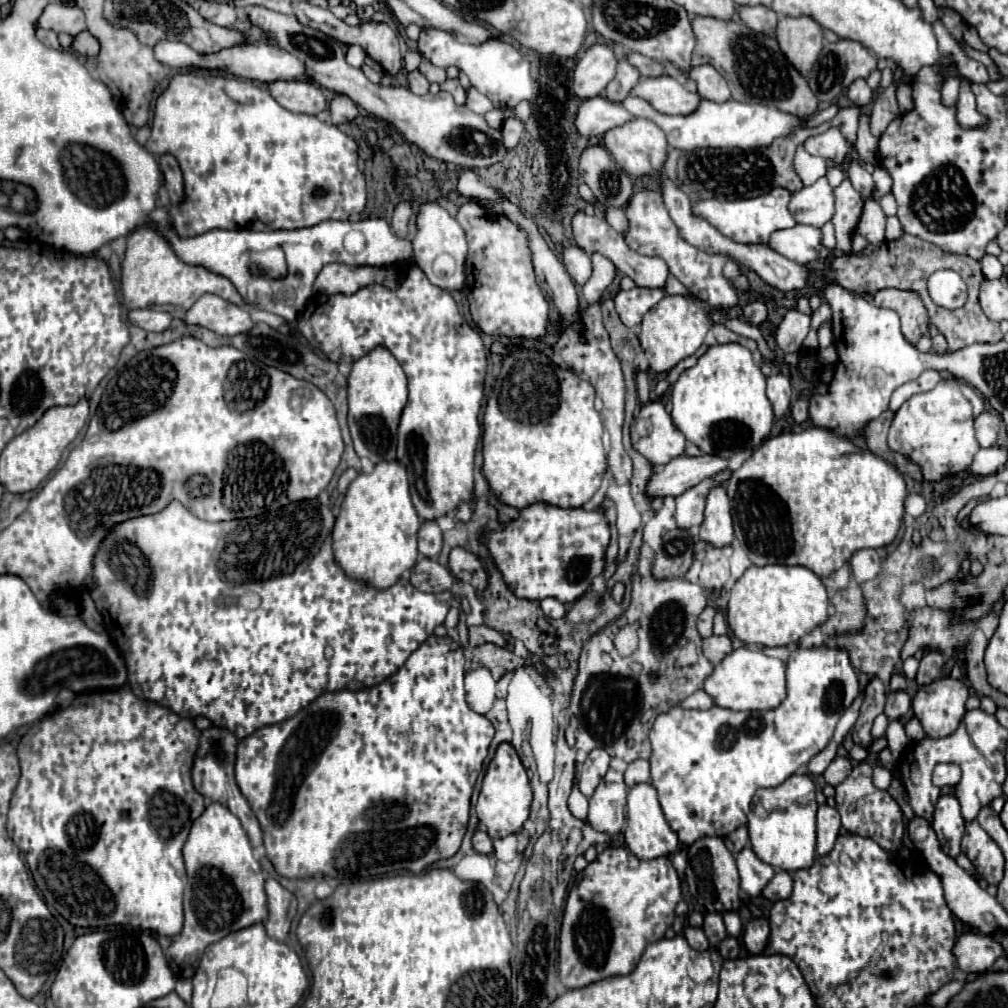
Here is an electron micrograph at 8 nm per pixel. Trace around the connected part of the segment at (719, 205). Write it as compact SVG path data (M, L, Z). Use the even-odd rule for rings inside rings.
M771 190L769 194L763 194L759 198L749 200L697 200L693 202L693 214L707 220L711 226L715 226L721 234L735 238L737 242L761 242L767 244L771 232L779 228L791 228L795 226L795 220L791 212L787 210L791 192L787 190Z

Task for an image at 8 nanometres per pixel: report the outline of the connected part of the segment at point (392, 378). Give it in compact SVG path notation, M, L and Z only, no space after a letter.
M377 346L363 358L353 362L349 374L349 430L359 458L369 458L373 464L381 460L395 460L397 448L397 426L401 412L407 404L407 380L405 372L395 356L385 348Z

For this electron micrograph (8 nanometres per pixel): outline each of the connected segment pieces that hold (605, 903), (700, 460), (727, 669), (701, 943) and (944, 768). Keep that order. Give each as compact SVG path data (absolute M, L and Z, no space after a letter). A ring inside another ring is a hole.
M605 848L575 880L567 896L567 906L559 936L559 978L565 988L583 988L591 982L629 974L645 946L665 936L665 930L675 918L675 906L681 900L681 878L667 856L639 860L627 848Z
M681 454L679 458L673 458L661 472L653 474L651 482L647 484L647 492L651 496L679 496L685 490L697 486L699 482L717 476L727 466L729 460L717 454Z
M743 646L727 654L727 658L715 666L715 670L705 678L703 690L719 708L769 710L779 706L779 702L785 698L785 664L783 660L769 658L755 648Z
M687 926L685 932L683 932L683 936L687 938L687 942L689 942L689 946L693 950L707 950L709 948L709 942L707 942L707 938L705 938L705 934L703 934L701 928Z
M937 764L933 770L935 786L956 786L961 779L961 768L957 764Z

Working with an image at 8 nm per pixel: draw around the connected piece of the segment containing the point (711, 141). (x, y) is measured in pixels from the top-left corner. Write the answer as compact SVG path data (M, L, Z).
M629 96L625 98L623 106L633 114L641 118L653 120L667 136L669 146L679 150L697 150L697 148L755 148L755 146L767 146L767 142L773 142L773 138L791 134L803 118L783 114L777 108L763 106L763 104L747 104L737 100L727 100L723 104L711 102L707 98L699 100L699 106L695 112L685 116L667 116L657 112L651 104L643 102L641 98Z

